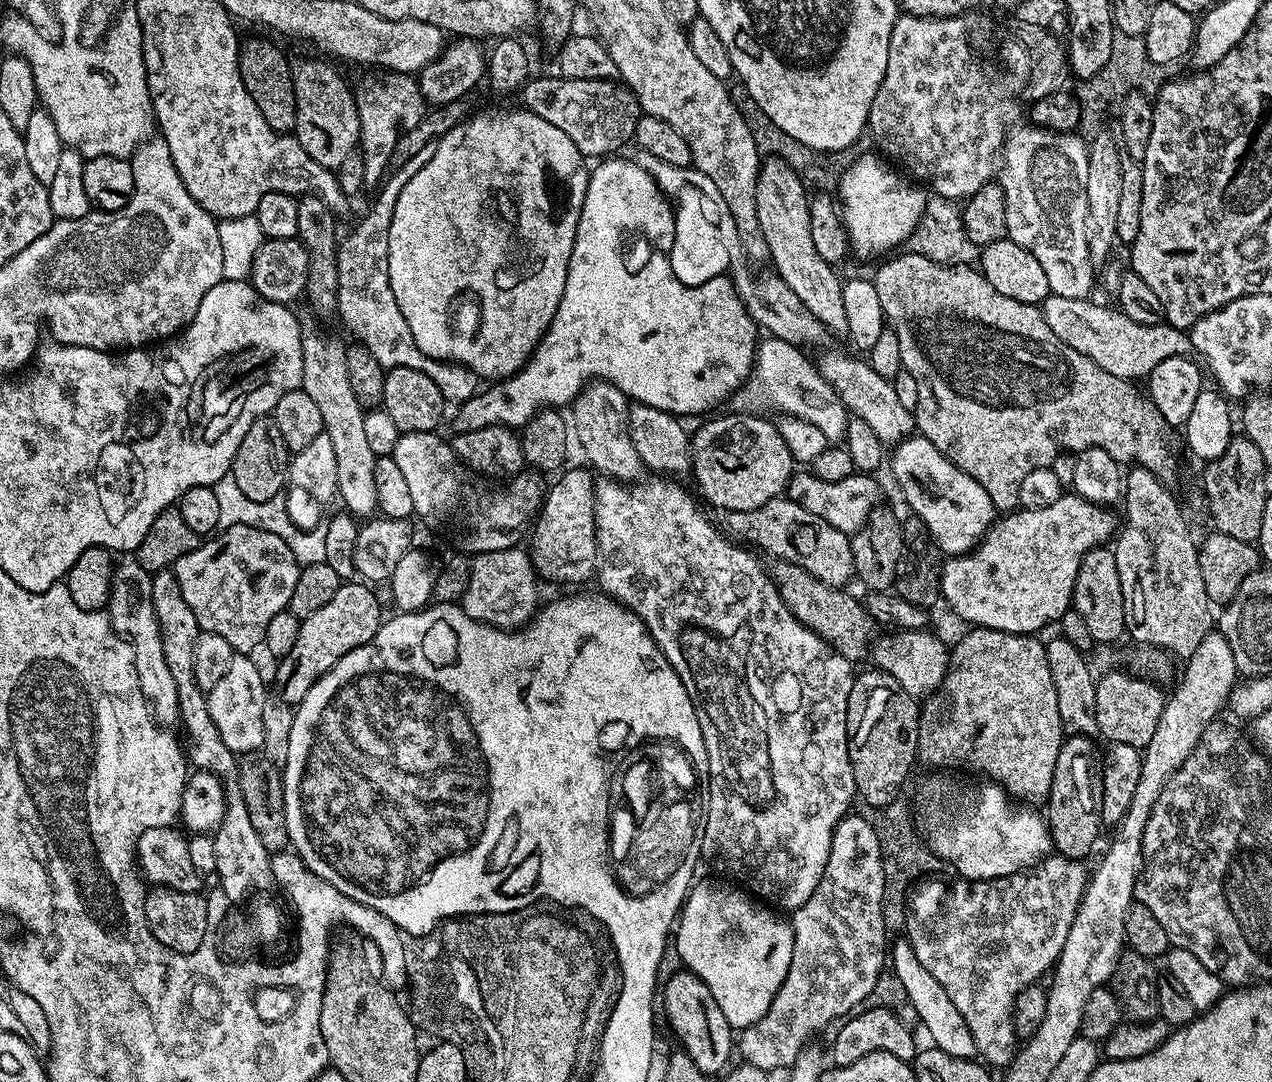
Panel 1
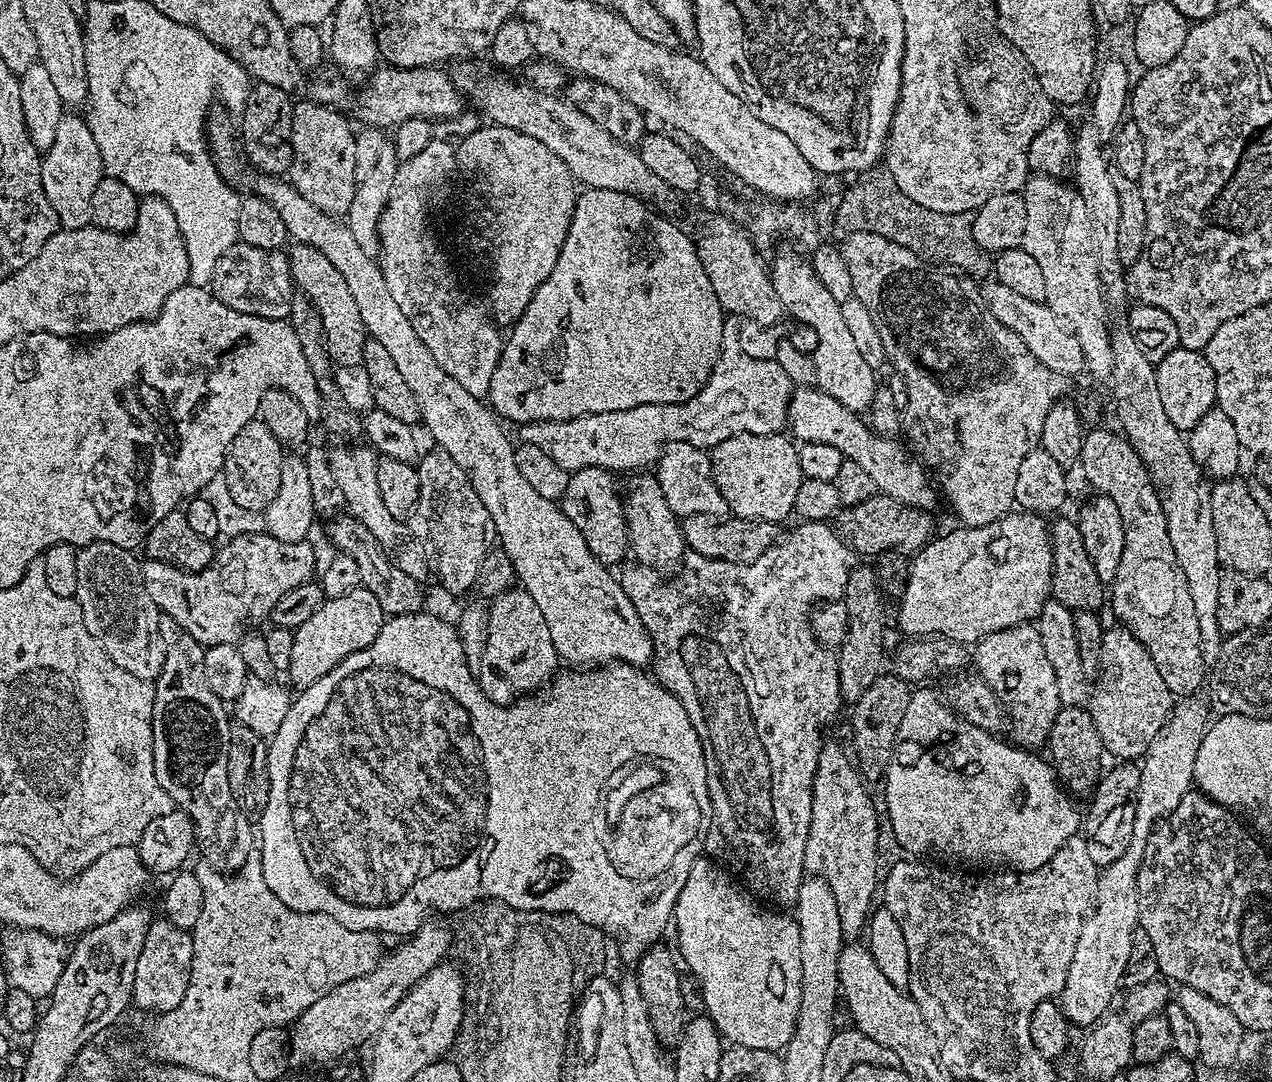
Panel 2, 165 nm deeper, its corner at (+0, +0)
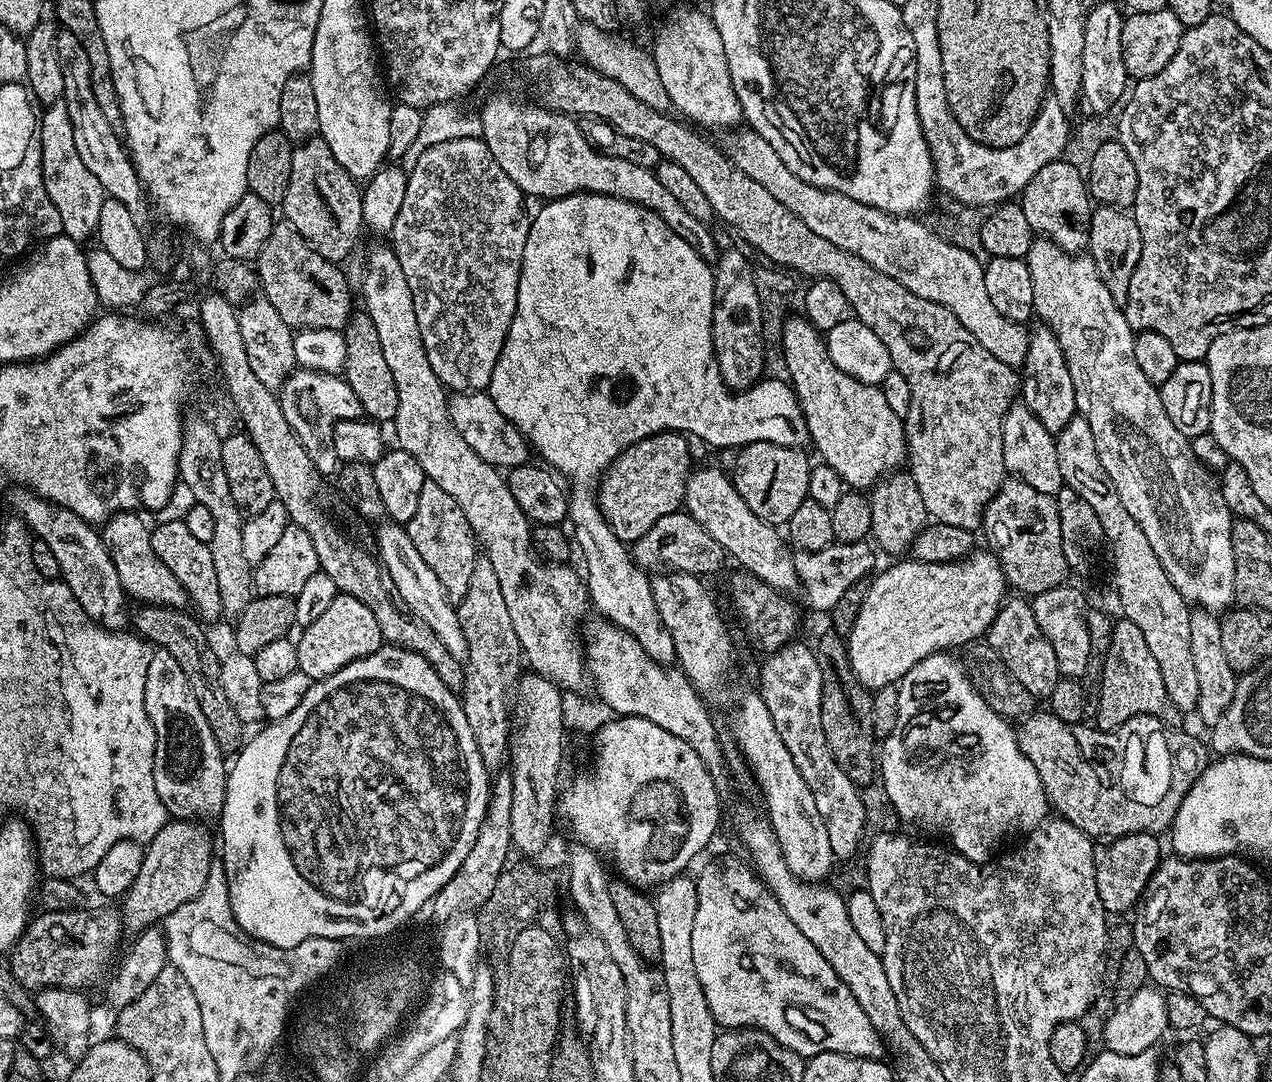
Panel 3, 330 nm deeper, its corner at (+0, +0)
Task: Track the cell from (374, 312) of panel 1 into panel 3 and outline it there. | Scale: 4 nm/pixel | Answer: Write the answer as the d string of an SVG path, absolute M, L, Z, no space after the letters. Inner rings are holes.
M479 137L456 139L456 168L452 168L452 164L448 164L448 168L428 168L428 164L436 164L436 156L432 156L429 150L428 156L418 158L417 165L407 173L406 194L403 195L402 208L394 220L390 233L390 247L396 251L396 257L402 266L402 274L406 274L406 282L414 298L414 314L418 314L418 330L422 330L426 358L430 358L430 366L434 366L434 374L438 374L438 378L448 390L485 391L493 376L494 366L500 357L502 346L505 345L510 322L513 321L517 310L518 278L521 276L522 255L526 248L526 240L529 238L531 224L530 214L526 212L526 196L492 158L488 146Z

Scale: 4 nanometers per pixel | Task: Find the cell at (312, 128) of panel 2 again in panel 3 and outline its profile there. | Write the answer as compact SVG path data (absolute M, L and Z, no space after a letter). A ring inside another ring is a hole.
M311 138L297 143L292 149L290 182L286 186L282 216L292 223L302 238L306 238L311 248L322 254L322 258L340 264L351 254L360 230L365 227L361 193L361 185L338 166L338 158L334 158L330 146L322 139Z

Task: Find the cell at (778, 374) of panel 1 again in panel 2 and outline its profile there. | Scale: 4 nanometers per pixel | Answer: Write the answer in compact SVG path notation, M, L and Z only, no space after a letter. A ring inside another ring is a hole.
M724 348L720 351L710 378L700 387L700 392L686 402L643 404L630 406L630 410L582 414L569 420L531 420L528 424L519 425L519 439L525 444L546 450L558 462L558 466L562 466L569 474L587 468L606 468L613 474L621 474L627 468L644 470L655 465L656 459L670 442L690 442L690 446L711 450L718 446L718 442L726 442L726 438L734 434L749 432L770 436L783 433L788 422L788 404L792 400L793 391L791 378L775 359L759 361L758 358L740 355L740 350Z

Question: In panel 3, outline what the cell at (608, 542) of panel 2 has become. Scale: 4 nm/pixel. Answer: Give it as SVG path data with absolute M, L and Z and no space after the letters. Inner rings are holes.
M660 432L657 436L647 436L644 440L630 445L602 473L596 488L596 503L600 505L610 530L614 530L618 539L625 542L640 540L642 534L646 534L650 526L658 522L658 518L666 518L666 514L677 511L683 505L688 474L693 467L692 452L688 449L688 443L689 437L679 432Z

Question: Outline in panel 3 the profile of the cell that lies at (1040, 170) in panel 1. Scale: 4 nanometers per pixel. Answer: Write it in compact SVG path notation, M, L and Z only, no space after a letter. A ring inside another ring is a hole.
M1036 238L1033 239L1026 259L1030 270L1030 283L1034 286L1035 315L1040 316L1039 319L1053 332L1062 348L1062 354L1065 355L1066 365L1070 370L1070 377L1073 379L1074 397L1077 398L1076 411L1086 418L1086 422L1090 422L1090 434L1094 434L1094 446L1098 446L1098 458L1102 458L1102 466L1106 466L1106 474L1110 474L1110 482L1114 482L1114 490L1118 490L1118 498L1122 502L1122 506L1126 506L1130 518L1134 518L1134 522L1138 522L1138 526L1142 526L1142 534L1146 534L1150 546L1154 549L1154 554L1158 554L1158 562L1162 562L1162 570L1166 570L1170 582L1174 582L1174 586L1180 591L1182 598L1188 601L1189 605L1199 606L1203 611L1213 614L1220 614L1231 609L1236 595L1236 587L1234 586L1234 546L1232 545L1232 522L1234 517L1231 510L1226 506L1226 498L1222 498L1217 477L1201 464L1199 458L1194 454L1191 439L1181 434L1178 426L1174 426L1170 414L1166 414L1166 406L1162 406L1159 387L1152 384L1150 378L1146 378L1146 374L1142 374L1142 369L1134 358L1136 337L1131 326L1126 322L1123 307L1116 304L1114 298L1110 298L1110 290L1106 290L1102 278L1098 278L1098 266L1094 264L1091 256L1087 254L1063 252L1052 240Z

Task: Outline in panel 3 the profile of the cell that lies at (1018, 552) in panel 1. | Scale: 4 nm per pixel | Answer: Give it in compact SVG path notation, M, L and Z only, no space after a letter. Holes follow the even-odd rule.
M973 550L962 560L941 564L927 564L921 560L904 558L893 563L896 564L893 568L875 573L876 581L867 585L862 610L858 610L858 618L854 618L854 626L846 634L850 666L856 681L862 687L875 690L887 684L896 684L913 666L922 662L922 658L936 652L956 650L952 648L959 644L971 645L987 633L998 610L1004 605L1004 591L1009 591L1010 585L1004 579L1004 571L996 553L983 551Z

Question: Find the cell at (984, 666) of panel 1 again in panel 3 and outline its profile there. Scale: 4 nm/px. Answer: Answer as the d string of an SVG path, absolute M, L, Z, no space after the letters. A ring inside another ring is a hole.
M1024 598L1016 599L1020 600L1005 599L1004 605L998 610L994 622L987 630L986 643L994 650L998 650L998 654L1002 658L1002 662L1006 662L1010 674L1014 674L1014 678L1018 678L1018 682L1022 682L1022 686L1026 686L1026 690L1030 690L1032 696L1046 698L1062 678L1058 670L1058 662L1054 659L1054 649L1050 646L1050 642L1046 642L1046 634L1042 634L1041 628L1038 627L1038 618L1034 618L1031 603Z

